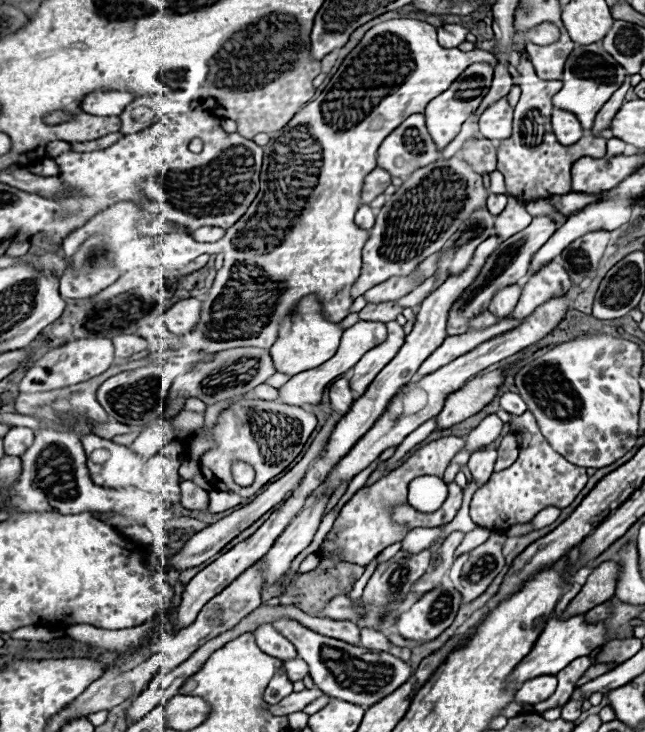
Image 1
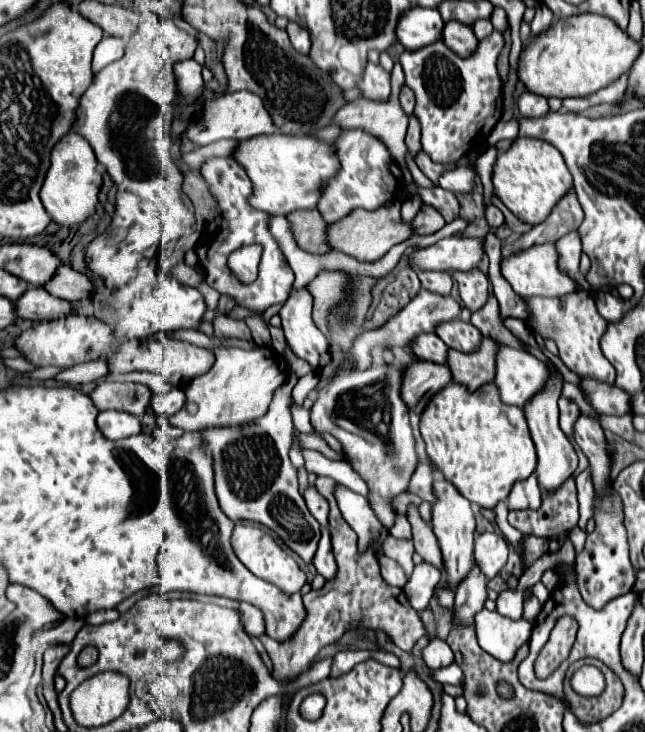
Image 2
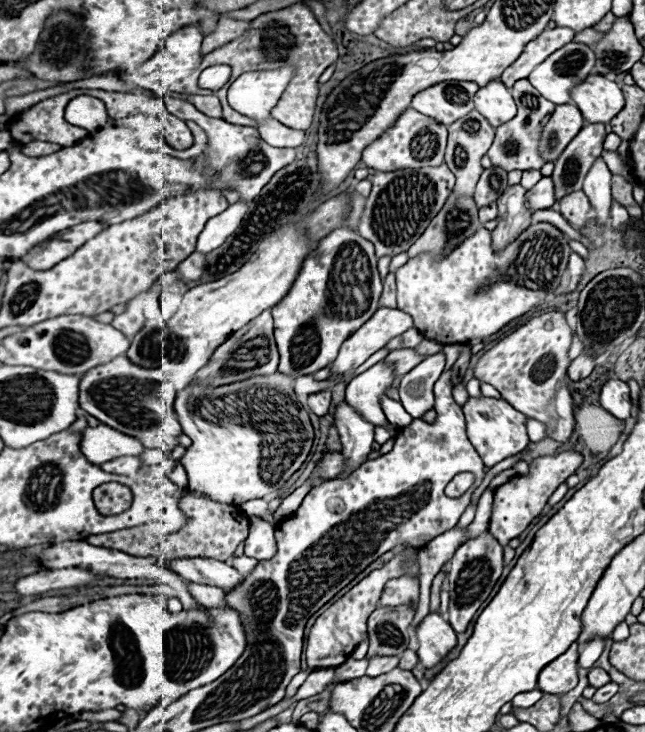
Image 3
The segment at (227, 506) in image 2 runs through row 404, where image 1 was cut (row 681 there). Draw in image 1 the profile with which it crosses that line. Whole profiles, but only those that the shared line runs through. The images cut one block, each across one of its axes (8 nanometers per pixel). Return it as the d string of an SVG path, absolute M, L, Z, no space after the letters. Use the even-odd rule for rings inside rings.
M280 668L274 678L270 680L270 684L266 686L262 698L268 702L268 704L274 704L274 702L280 702L282 698L286 698L288 694L292 694L292 682L288 680L284 668Z

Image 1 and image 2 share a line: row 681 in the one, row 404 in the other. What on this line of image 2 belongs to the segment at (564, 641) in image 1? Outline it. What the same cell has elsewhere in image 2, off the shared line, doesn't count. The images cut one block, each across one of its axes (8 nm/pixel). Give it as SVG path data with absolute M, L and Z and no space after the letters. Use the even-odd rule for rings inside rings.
M500 346L496 358L496 380L504 404L524 408L550 380L550 368L528 352Z

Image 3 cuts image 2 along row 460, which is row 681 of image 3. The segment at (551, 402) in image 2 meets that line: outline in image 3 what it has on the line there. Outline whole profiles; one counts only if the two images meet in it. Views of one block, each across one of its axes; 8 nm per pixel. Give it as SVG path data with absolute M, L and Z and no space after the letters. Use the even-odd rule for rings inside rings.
M574 642L562 656L550 662L538 676L544 694L566 694L578 684L578 644Z

